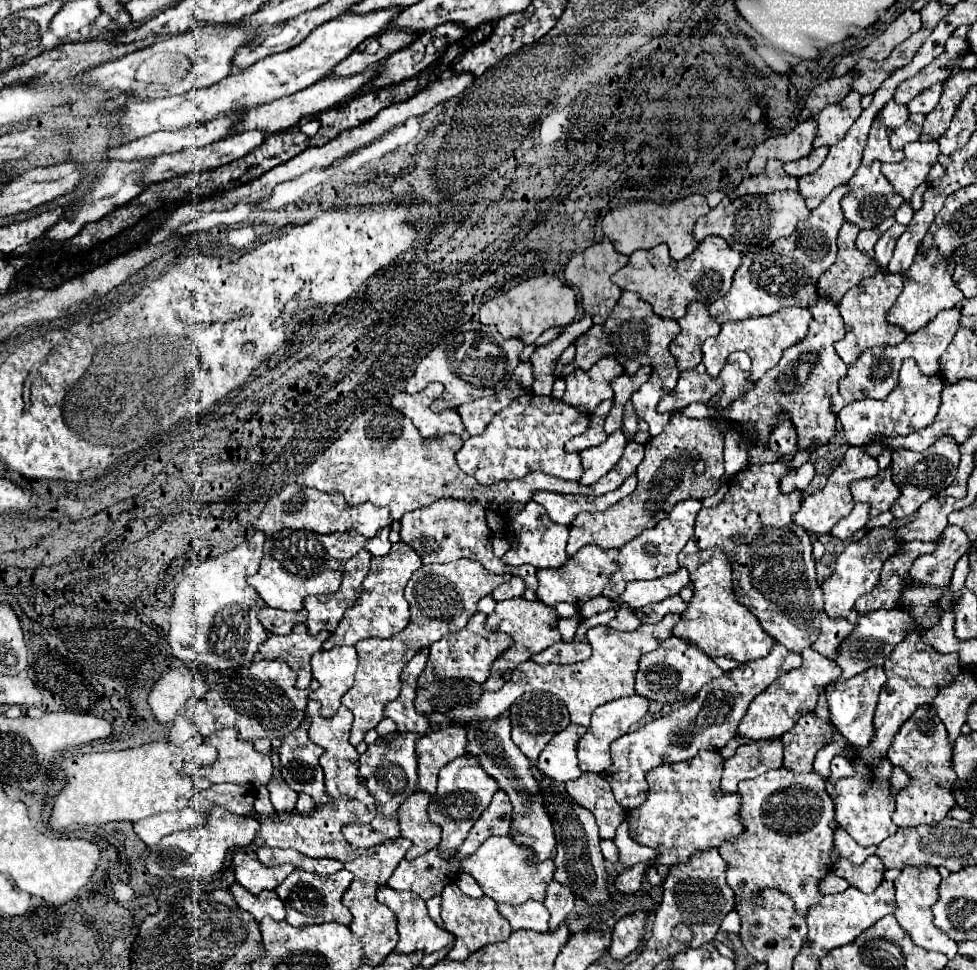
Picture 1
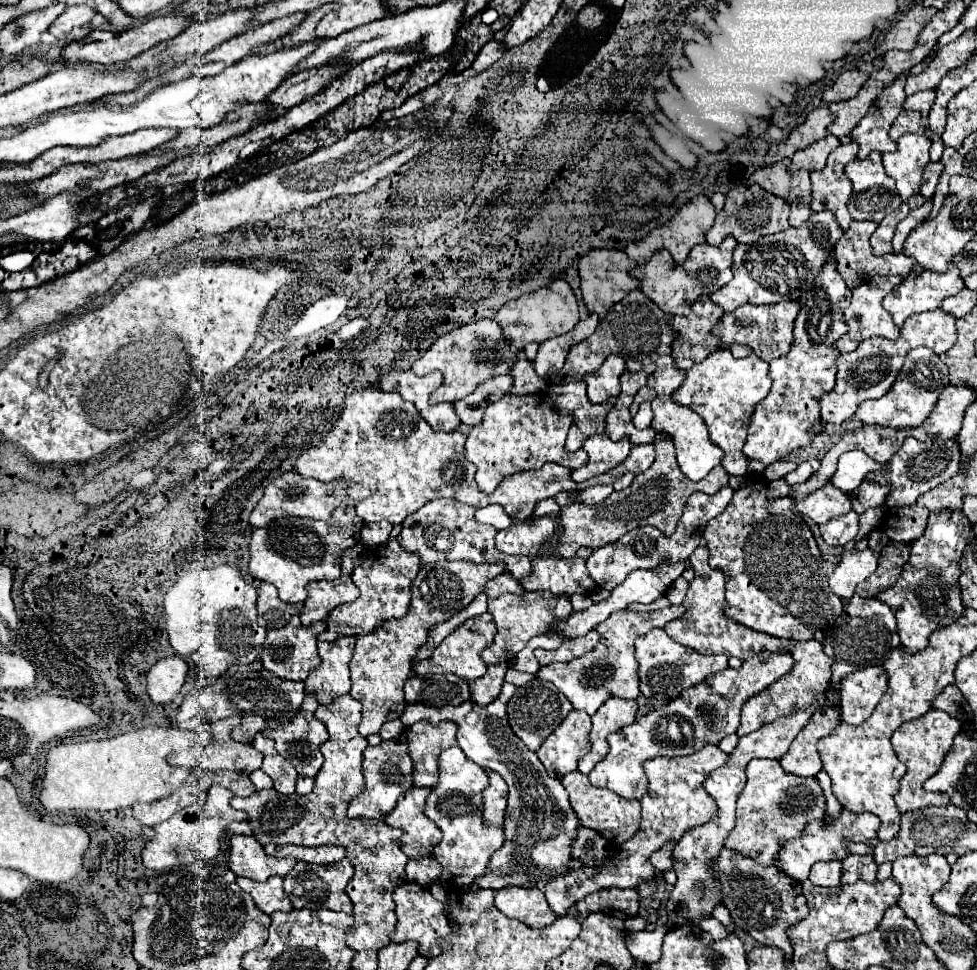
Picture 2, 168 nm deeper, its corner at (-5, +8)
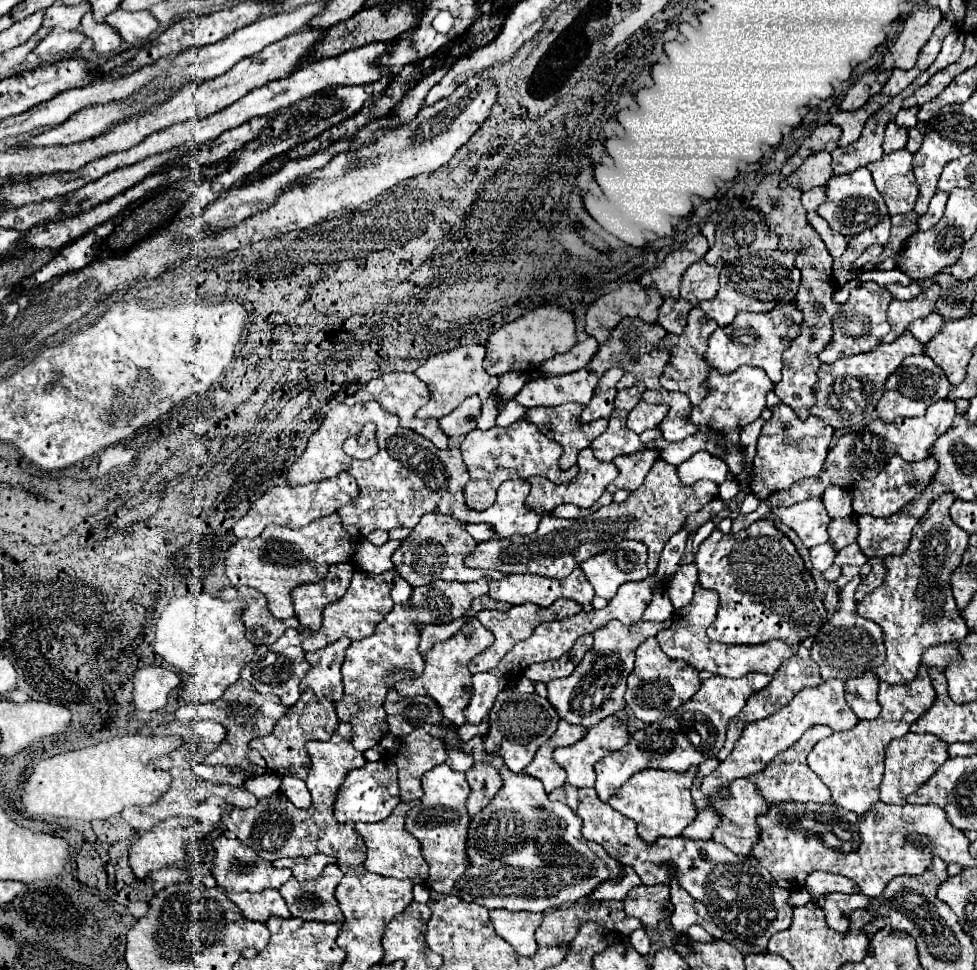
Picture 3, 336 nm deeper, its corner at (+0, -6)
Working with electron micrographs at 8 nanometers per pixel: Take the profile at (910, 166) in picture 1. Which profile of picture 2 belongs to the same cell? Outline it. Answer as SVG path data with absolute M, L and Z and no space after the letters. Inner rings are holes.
M903 134L897 140L897 150L883 154L885 172L897 182L897 192L903 200L919 194L921 174L929 162L931 140L925 134Z

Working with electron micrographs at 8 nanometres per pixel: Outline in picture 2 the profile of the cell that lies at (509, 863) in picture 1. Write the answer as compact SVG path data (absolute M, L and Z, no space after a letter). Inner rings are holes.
M459 746L447 748L439 754L439 782L437 786L433 786L423 812L443 832L443 840L433 850L433 858L443 868L439 878L443 882L453 882L459 886L471 884L475 876L481 876L485 872L485 864L489 862L493 850L497 850L497 846L501 846L503 842L503 830L497 830L495 826L483 822L481 792L487 784L489 780L485 770L473 760L465 758Z

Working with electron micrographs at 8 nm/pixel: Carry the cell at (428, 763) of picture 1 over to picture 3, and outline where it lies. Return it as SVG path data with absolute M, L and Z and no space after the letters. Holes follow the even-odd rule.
M416 728L412 734L396 738L396 744L390 752L394 764L398 766L402 802L420 800L424 794L420 784L422 774L448 758L444 744L432 738L424 728Z

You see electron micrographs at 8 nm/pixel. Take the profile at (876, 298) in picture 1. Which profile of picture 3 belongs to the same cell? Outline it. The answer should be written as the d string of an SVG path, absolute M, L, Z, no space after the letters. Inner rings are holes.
M864 282L856 286L850 292L850 298L844 302L842 312L834 318L832 342L818 354L818 358L822 362L836 362L840 358L848 358L848 356L874 350L882 342L882 336L890 332L890 324L886 320L886 308L890 300L892 300L892 294L884 286L878 286L876 282Z

